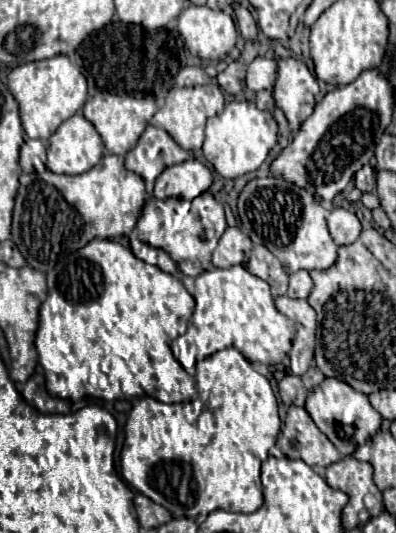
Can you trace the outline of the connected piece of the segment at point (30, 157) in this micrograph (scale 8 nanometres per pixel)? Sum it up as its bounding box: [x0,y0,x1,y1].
[20,140,46,172]

